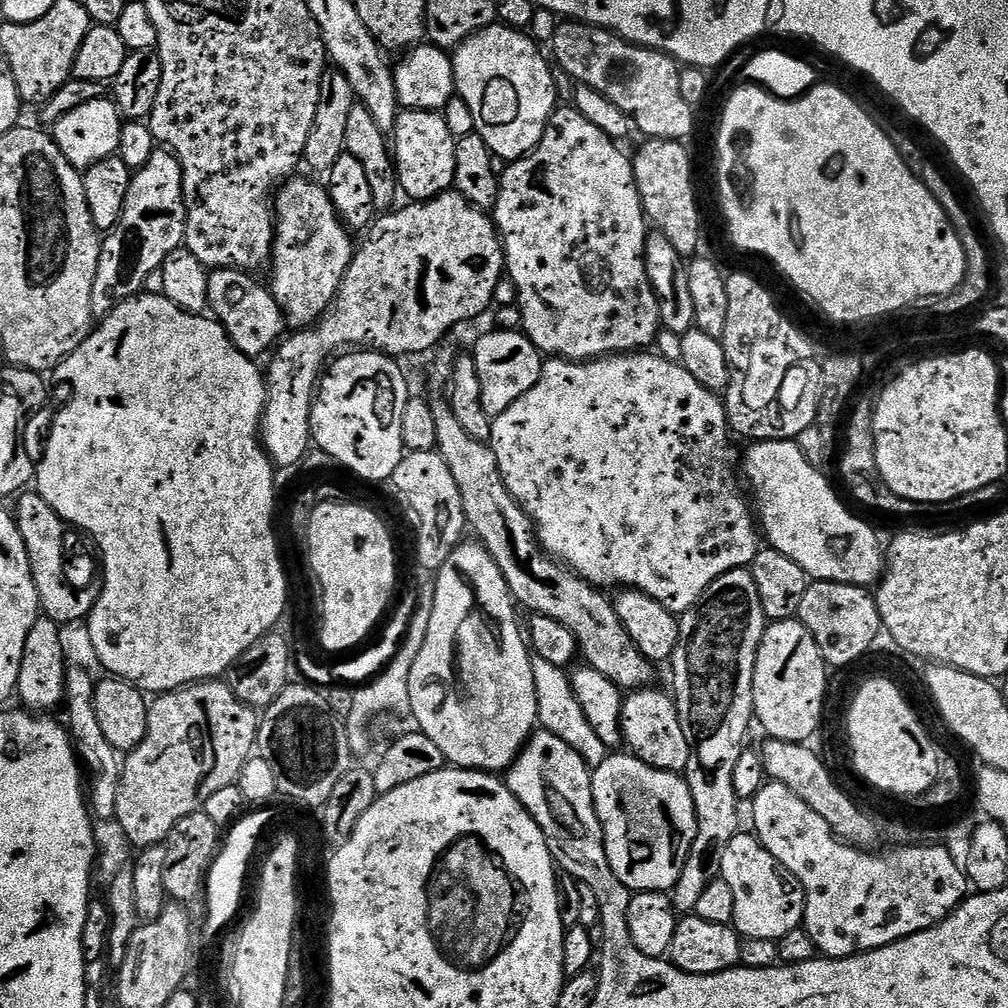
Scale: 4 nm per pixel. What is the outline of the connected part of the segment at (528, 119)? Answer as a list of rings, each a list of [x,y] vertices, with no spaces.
[[[499,22],[492,24],[481,32],[476,32],[455,49],[452,69],[459,99],[464,99],[464,104],[472,115],[475,135],[483,138],[493,157],[500,159],[501,156],[504,162],[521,160],[540,145],[548,120],[558,107],[556,80],[552,77],[539,46],[528,34],[518,28],[505,28]]]

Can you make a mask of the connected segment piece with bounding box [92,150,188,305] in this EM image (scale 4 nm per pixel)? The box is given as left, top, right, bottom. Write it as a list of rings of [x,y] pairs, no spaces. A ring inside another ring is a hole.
[[[156,150],[145,165],[133,171],[120,223],[103,237],[93,301],[112,300],[117,305],[137,295],[150,274],[160,270],[167,255],[184,244],[187,221],[180,163],[171,152]]]

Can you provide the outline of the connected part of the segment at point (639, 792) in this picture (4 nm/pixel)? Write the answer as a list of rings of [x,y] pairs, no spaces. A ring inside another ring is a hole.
[[[608,754],[592,772],[592,793],[604,831],[606,858],[633,894],[671,893],[698,830],[692,784],[684,781],[681,773],[655,768],[637,756],[616,755],[620,754]]]

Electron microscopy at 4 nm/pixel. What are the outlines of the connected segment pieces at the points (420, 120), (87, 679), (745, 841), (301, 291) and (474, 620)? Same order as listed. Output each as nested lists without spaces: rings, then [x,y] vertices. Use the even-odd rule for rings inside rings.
[[[417,108],[404,110],[397,115],[394,121],[394,167],[399,187],[412,202],[432,200],[449,191],[456,183],[456,141],[457,133],[452,133],[452,128],[443,120],[440,112],[423,112]]]
[[[72,667],[65,671],[64,708],[68,710],[66,719],[69,733],[73,739],[77,757],[83,762],[85,769],[93,773],[90,776],[90,810],[95,819],[108,818],[116,815],[117,790],[120,788],[120,770],[122,767],[120,754],[112,747],[98,725],[97,714],[94,712],[93,700],[96,693],[96,680],[89,670]]]
[[[738,834],[730,838],[730,846],[726,846],[726,854],[722,854],[722,866],[719,879],[724,880],[734,893],[734,918],[732,924],[741,937],[753,940],[766,938],[779,941],[790,930],[801,927],[804,923],[804,888],[770,854],[760,845],[755,835]]]
[[[300,175],[285,180],[275,193],[270,261],[270,287],[292,330],[313,327],[328,311],[354,255],[353,233],[332,204],[329,189]]]
[[[479,542],[460,543],[450,554],[450,558],[446,558],[446,562],[435,576],[434,610],[430,614],[430,630],[426,630],[426,642],[422,642],[422,650],[418,650],[418,658],[414,658],[414,667],[410,669],[410,716],[416,719],[415,727],[423,732],[426,738],[430,738],[430,742],[435,742],[438,750],[442,750],[444,759],[449,765],[457,768],[475,768],[477,772],[503,773],[512,767],[512,763],[519,756],[538,724],[538,697],[535,694],[534,673],[531,670],[534,656],[526,643],[525,633],[524,636],[520,633],[520,624],[516,621],[517,605],[513,601],[512,591],[508,589],[502,570],[498,570],[492,555]]]

